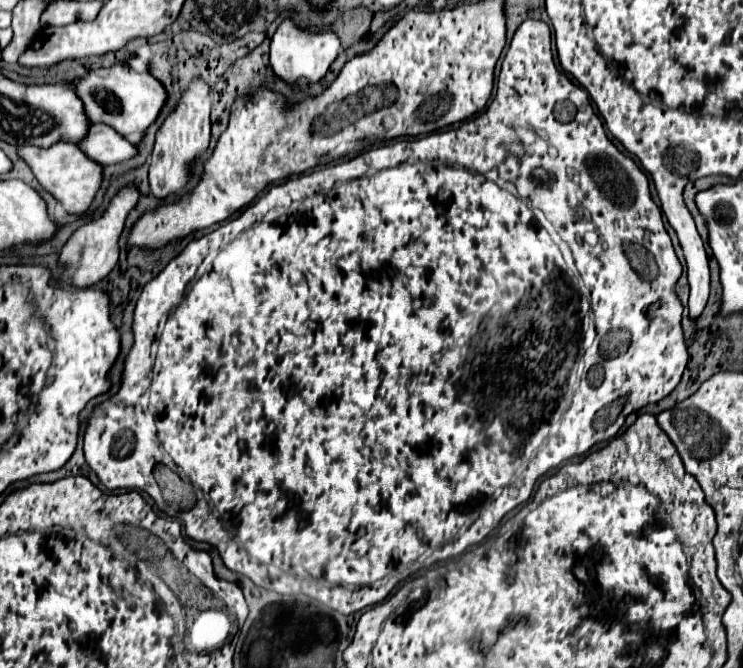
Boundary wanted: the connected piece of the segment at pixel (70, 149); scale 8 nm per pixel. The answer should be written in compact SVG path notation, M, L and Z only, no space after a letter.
M56 142L50 148L20 146L18 154L28 162L28 166L32 168L34 176L38 178L38 182L62 202L62 206L66 208L68 214L82 216L82 214L88 212L88 208L92 206L92 202L96 198L96 192L102 186L104 168L98 162L86 158L86 154L82 154L78 144Z

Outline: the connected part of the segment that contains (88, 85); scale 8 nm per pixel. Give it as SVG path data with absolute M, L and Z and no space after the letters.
M90 66L88 72L90 72L90 76L86 80L78 80L74 84L74 90L82 98L90 122L108 124L124 138L144 136L148 126L152 126L156 122L156 118L160 116L160 112L168 100L168 94L166 94L166 88L162 86L162 82L158 82L148 72L138 74L128 66L110 66L110 68Z

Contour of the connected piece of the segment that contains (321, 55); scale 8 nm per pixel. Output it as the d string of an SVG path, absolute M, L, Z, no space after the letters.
M284 20L270 42L270 66L272 72L288 86L296 86L298 78L306 78L308 84L320 82L328 70L332 68L334 60L340 52L340 40L334 32L320 32L320 34L304 34L290 20Z

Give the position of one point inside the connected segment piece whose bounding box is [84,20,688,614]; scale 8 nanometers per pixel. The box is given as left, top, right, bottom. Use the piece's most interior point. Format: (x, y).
(326, 385)

